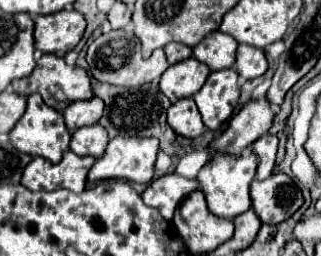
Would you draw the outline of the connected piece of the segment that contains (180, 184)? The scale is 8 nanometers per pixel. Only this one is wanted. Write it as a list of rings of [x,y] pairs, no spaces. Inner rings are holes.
[[[166,173],[148,185],[148,189],[142,193],[142,199],[146,205],[158,207],[166,221],[172,221],[176,207],[194,189],[198,189],[198,181],[186,179],[178,173]]]

